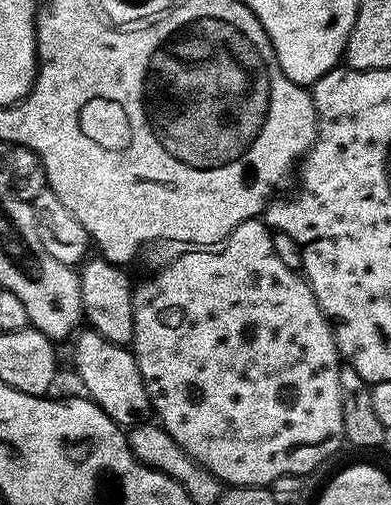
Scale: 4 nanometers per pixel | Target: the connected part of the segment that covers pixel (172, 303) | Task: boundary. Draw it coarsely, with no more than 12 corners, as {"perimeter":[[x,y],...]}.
{"perimeter":[[262,219],[133,288],[158,423],[227,486],[344,447],[333,325]]}

